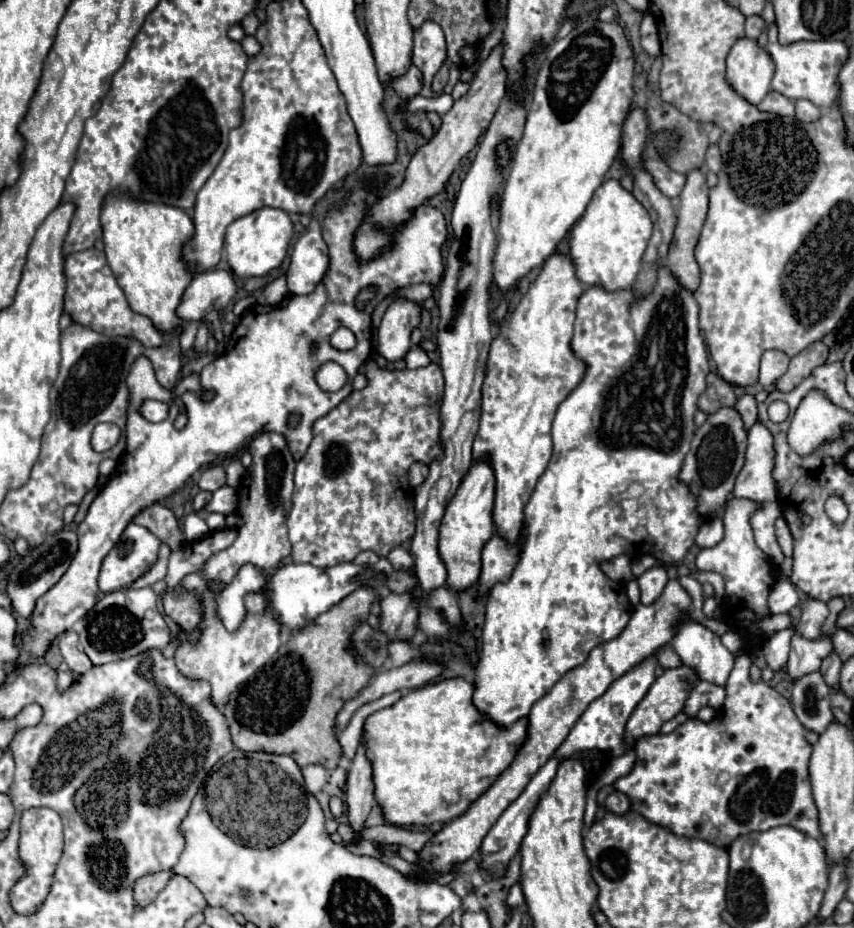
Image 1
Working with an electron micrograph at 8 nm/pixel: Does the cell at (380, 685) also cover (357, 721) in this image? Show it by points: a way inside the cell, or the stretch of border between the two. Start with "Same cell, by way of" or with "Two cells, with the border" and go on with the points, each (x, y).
Two cells, with the border (338, 735), (347, 728), (351, 718), (357, 713), (357, 710), (361, 709), (361, 706), (374, 702), (387, 694), (392, 694), (396, 691), (403, 692)

